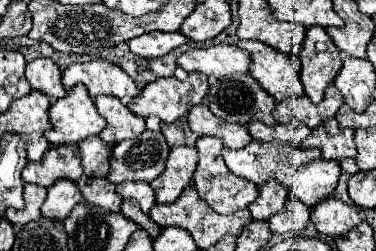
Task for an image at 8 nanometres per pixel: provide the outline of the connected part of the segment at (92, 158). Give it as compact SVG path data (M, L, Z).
M90 136L80 142L82 168L86 176L108 176L110 172L110 146L100 136Z

